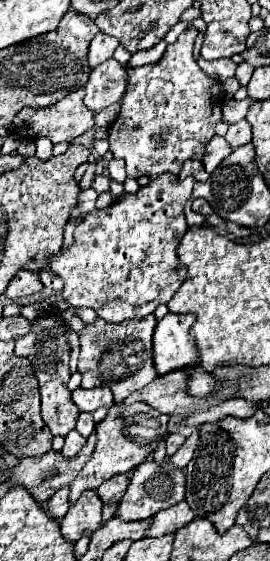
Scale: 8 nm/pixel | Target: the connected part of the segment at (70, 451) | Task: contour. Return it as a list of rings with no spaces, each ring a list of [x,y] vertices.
[[[74,429],[74,431],[70,431],[68,435],[66,435],[66,443],[64,443],[64,447],[62,447],[62,455],[64,457],[74,457],[82,447],[84,447],[84,443],[86,443],[86,439]]]

